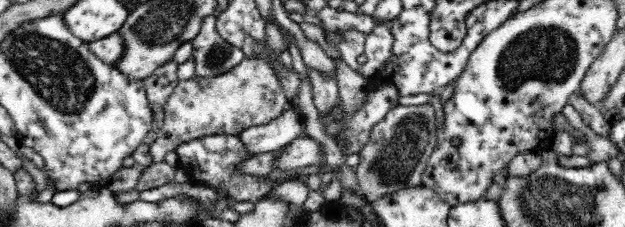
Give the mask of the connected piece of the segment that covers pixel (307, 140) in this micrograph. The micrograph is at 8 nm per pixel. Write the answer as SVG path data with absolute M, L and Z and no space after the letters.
M299 137L282 148L284 153L275 161L274 168L288 171L307 166L317 166L326 161L326 152L322 144L310 137Z

